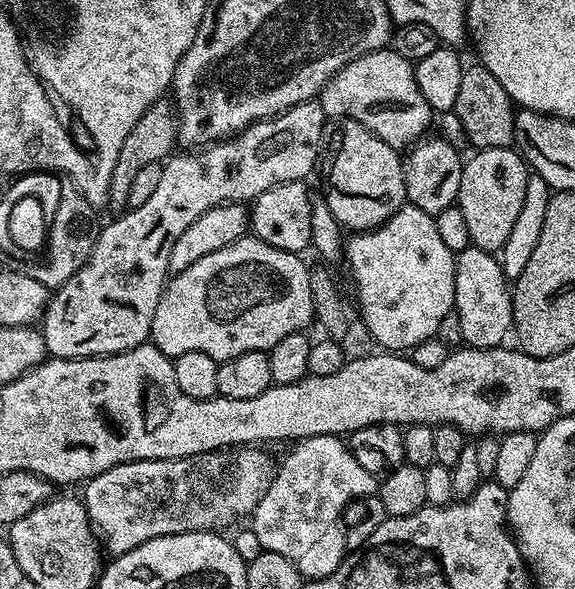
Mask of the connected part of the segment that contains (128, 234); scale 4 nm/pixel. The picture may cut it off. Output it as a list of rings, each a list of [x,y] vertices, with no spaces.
[[[310,99],[301,105],[293,105],[293,109],[275,115],[272,119],[254,123],[230,139],[183,153],[187,155],[172,154],[163,163],[161,182],[149,196],[149,201],[140,207],[124,210],[120,219],[113,220],[108,227],[106,224],[100,230],[95,248],[85,265],[81,265],[81,269],[48,298],[41,320],[48,356],[57,359],[93,359],[96,355],[116,355],[148,342],[153,313],[157,313],[159,298],[169,278],[169,253],[173,253],[177,237],[181,237],[181,233],[185,233],[185,229],[189,229],[189,225],[193,225],[193,221],[197,221],[197,217],[209,209],[220,207],[223,203],[247,205],[261,197],[265,189],[306,180],[315,162],[318,159],[320,162],[328,123],[329,116],[323,111],[322,102]]]

